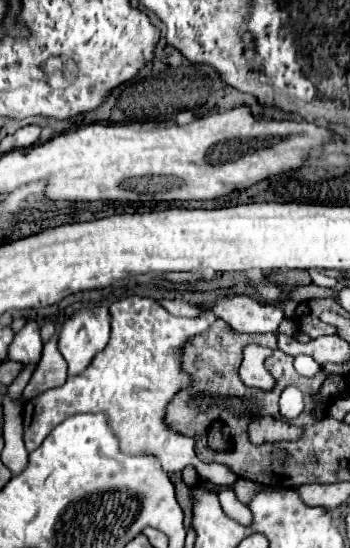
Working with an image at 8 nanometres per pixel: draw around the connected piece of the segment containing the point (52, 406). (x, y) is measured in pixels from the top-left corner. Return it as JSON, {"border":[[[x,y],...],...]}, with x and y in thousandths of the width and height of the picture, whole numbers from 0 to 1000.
{"border":[[[369,540],[340,551],[329,551],[311,562],[317,577],[317,617],[311,628],[277,653],[254,664],[243,679],[226,686],[197,686],[191,697],[157,712],[129,712],[106,726],[89,726],[83,734],[66,737],[66,785],[71,785],[71,818],[89,825],[100,821],[123,799],[163,777],[174,774],[191,759],[231,755],[231,752],[300,752],[317,763],[317,777],[334,788],[346,803],[346,821],[369,828],[449,828],[460,836],[460,847],[483,865],[523,858],[546,839],[557,836],[551,825],[551,799],[534,799],[494,781],[471,774],[471,748],[494,723],[517,712],[529,712],[546,701],[546,682],[523,675],[523,631],[534,628],[540,617],[586,606],[603,595],[603,580],[574,573],[557,580],[523,580],[523,577],[494,577],[483,573],[449,547],[437,544],[403,544],[403,540]]]}

